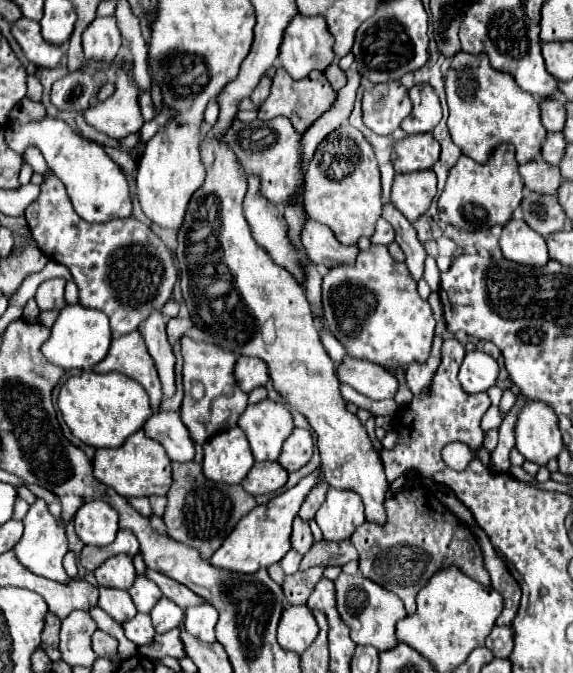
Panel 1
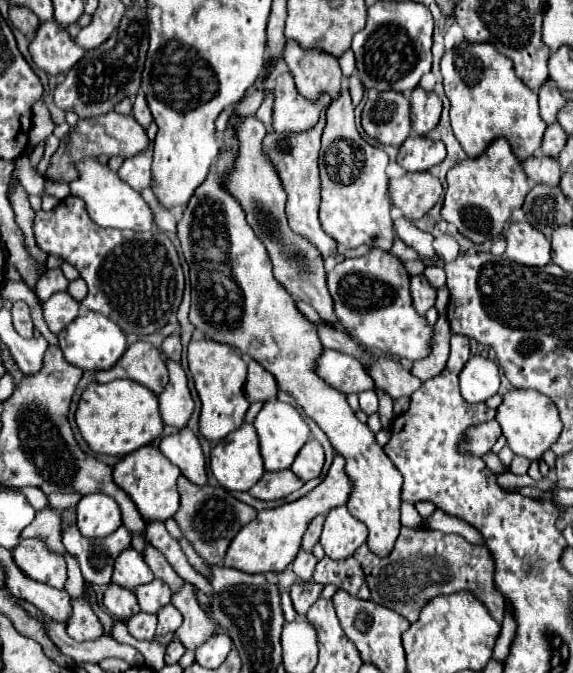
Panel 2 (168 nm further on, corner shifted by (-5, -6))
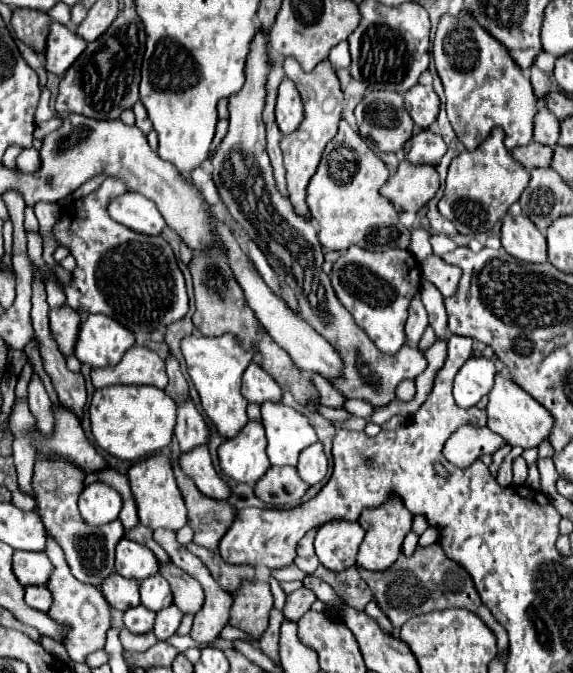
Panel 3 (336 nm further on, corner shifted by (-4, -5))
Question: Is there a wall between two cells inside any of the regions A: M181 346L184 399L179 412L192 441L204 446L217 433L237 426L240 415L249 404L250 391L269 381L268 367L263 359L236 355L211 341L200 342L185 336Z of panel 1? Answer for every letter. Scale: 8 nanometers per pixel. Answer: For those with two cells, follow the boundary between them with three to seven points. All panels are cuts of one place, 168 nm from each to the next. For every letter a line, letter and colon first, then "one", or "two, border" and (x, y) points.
A: two, border (237, 355), (232, 373), (235, 382), (248, 394)

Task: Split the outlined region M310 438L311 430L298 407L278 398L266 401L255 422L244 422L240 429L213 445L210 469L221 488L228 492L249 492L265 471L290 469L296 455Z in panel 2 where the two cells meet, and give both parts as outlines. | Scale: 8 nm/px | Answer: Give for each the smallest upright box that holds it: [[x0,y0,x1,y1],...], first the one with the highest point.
[[252,398,312,471],[210,422,266,492]]

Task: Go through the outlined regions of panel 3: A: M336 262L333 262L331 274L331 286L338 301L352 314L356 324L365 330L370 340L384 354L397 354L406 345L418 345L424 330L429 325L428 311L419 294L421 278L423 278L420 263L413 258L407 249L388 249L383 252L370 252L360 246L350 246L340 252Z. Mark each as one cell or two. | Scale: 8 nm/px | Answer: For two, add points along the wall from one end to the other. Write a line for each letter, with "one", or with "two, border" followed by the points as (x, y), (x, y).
A: two, border (418, 293), (409, 302), (408, 314), (404, 324), (407, 344)

